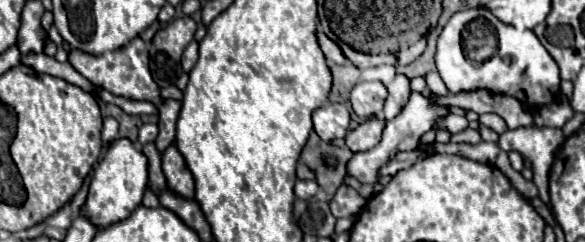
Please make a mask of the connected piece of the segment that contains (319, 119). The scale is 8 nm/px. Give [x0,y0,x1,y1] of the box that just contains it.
[314,102,350,140]

